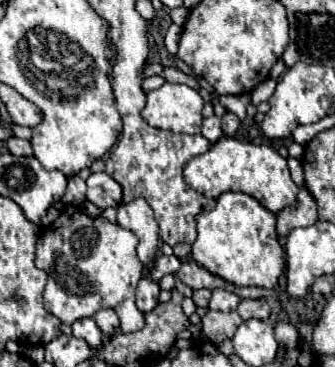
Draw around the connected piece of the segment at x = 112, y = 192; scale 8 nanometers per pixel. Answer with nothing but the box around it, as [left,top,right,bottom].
[87,173,121,209]

